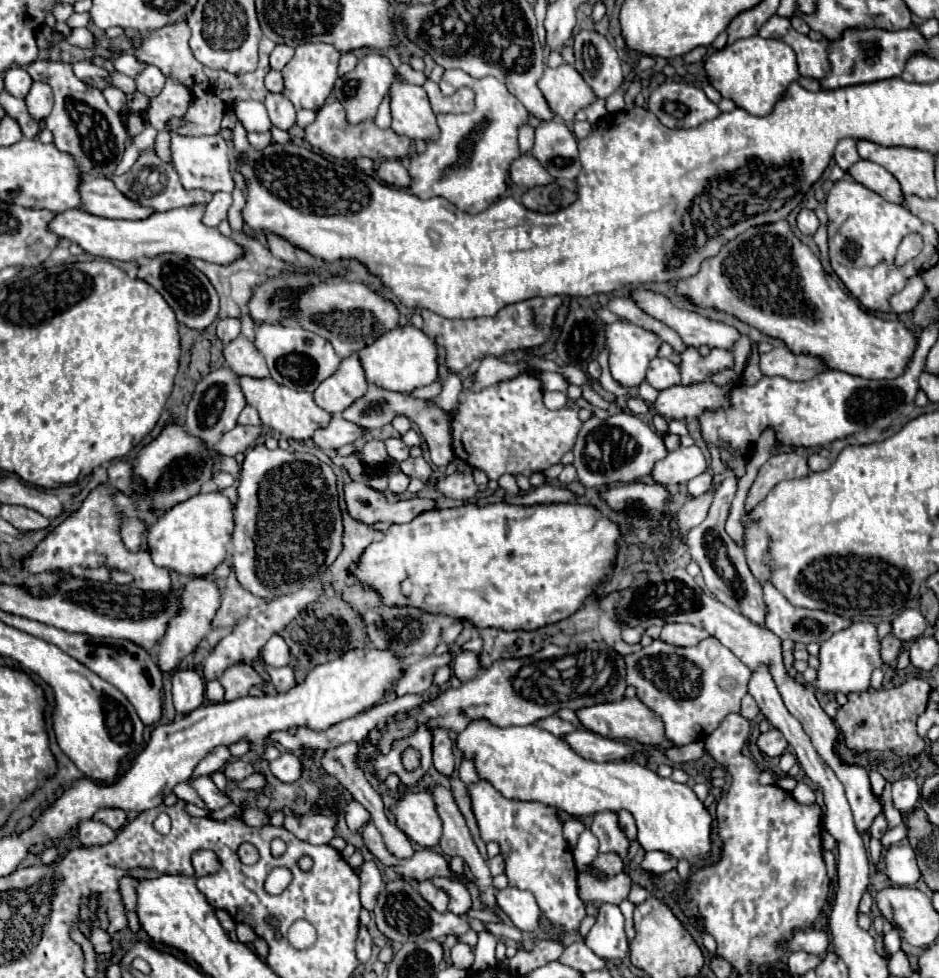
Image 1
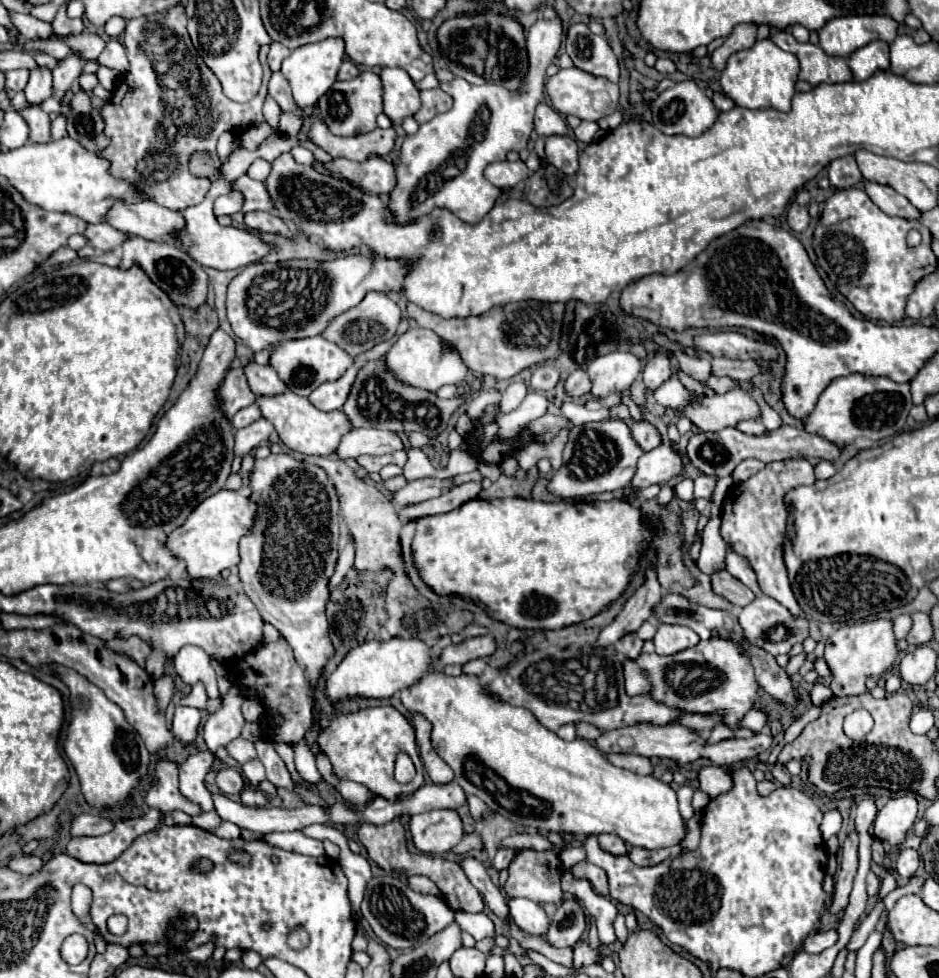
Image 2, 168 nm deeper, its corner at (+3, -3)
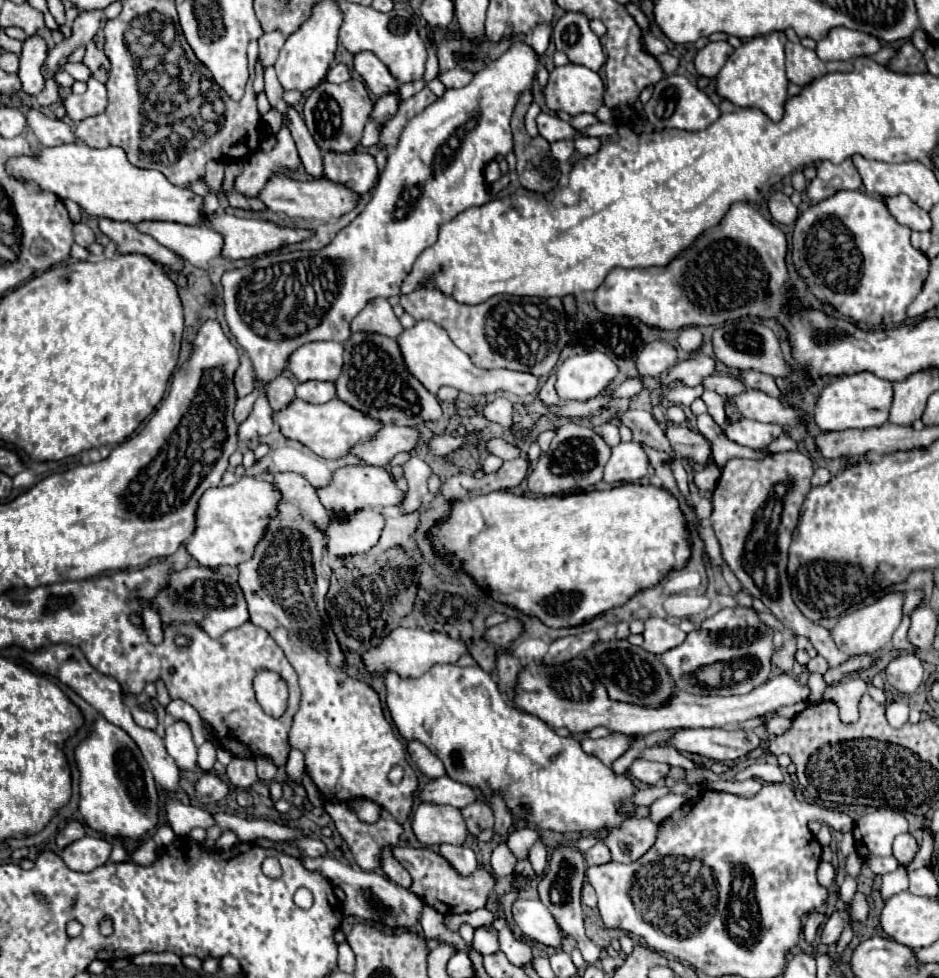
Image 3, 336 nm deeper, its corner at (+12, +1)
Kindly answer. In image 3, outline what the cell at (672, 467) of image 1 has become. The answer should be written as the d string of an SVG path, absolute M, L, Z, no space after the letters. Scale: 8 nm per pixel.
M636 441L612 447L612 457L604 469L606 483L634 483L646 475L648 455Z

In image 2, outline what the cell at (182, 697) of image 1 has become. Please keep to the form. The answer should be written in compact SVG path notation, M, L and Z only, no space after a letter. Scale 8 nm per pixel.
M177 705L175 717L173 717L173 729L171 731L173 731L175 739L181 741L181 745L185 749L193 749L195 747L199 723L201 723L201 713L197 709Z

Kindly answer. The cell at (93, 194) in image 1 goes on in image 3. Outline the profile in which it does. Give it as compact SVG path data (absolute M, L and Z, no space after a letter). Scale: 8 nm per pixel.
M142 221L136 225L140 233L154 237L160 245L178 253L194 267L208 269L208 261L220 257L222 235L204 225L182 225L174 221Z

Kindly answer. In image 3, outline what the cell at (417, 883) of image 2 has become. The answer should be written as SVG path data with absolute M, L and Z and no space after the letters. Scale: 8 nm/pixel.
M384 851L382 869L384 869L384 873L386 873L394 883L398 883L398 885L402 885L402 887L410 887L410 885L412 885L410 873L392 857L390 851Z

